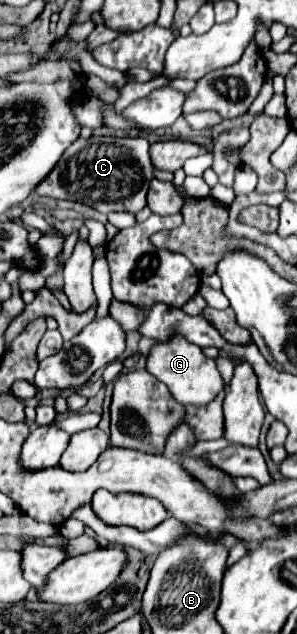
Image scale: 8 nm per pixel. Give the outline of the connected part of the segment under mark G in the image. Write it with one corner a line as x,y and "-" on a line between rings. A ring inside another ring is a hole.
172,336
166,342
156,342
150,348
148,360
146,360
146,370
156,376
160,382
168,386
172,396
180,404
196,404
204,406
214,400
214,396
224,388
224,382
220,378
220,372
216,370
214,360
208,360
202,352
200,346
190,344
184,336

